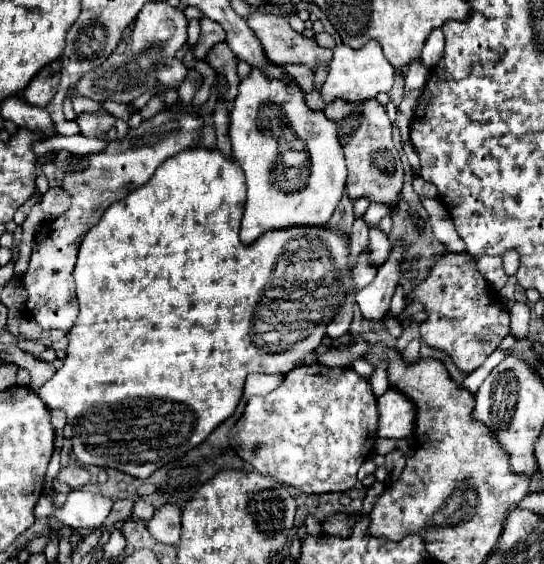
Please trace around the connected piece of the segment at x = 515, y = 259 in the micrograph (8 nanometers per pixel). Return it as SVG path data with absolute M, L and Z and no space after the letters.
M507 250L503 254L503 266L505 266L505 272L507 274L515 274L517 268L519 268L519 256L515 250Z

